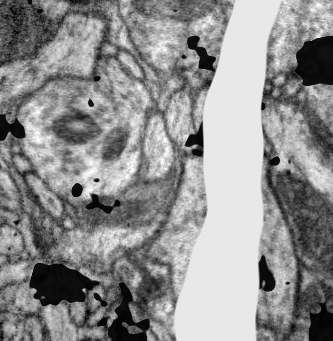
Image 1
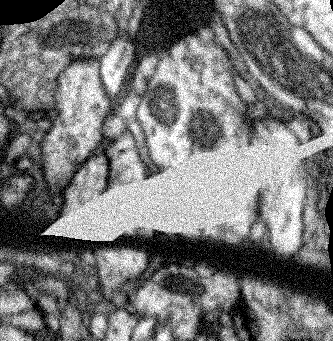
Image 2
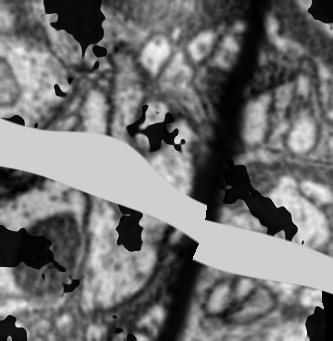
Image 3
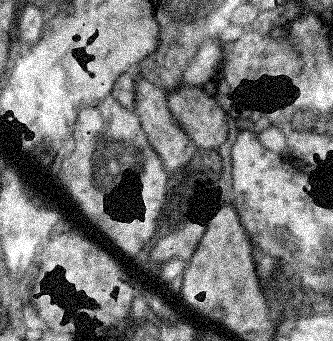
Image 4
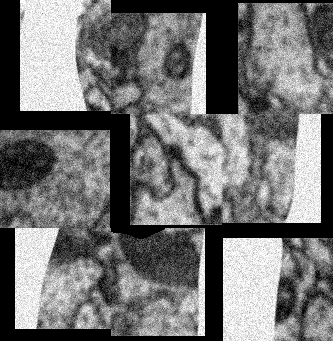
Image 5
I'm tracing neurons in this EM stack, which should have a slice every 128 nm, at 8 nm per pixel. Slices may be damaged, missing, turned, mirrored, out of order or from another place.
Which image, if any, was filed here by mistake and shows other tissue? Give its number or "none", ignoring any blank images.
none

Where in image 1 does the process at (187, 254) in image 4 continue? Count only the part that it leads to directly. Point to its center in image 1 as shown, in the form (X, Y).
(104, 244)

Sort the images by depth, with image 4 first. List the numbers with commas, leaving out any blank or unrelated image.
4, 1, 5, 3, 2

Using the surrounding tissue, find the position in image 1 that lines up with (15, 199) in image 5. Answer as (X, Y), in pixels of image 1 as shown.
(172, 32)

